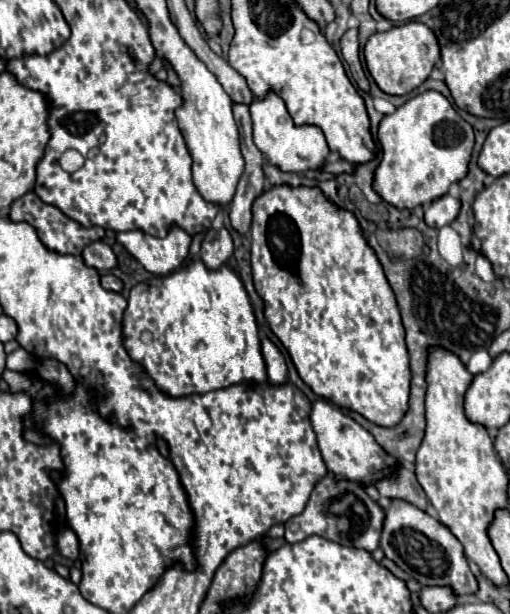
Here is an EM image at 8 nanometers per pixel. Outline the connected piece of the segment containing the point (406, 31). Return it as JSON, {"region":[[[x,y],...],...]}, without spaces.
{"region":[[[407,22],[401,26],[393,26],[387,32],[373,34],[367,40],[363,54],[365,54],[367,70],[377,82],[377,86],[385,94],[393,94],[393,96],[409,94],[419,84],[423,84],[441,58],[435,34],[421,22]]]}

